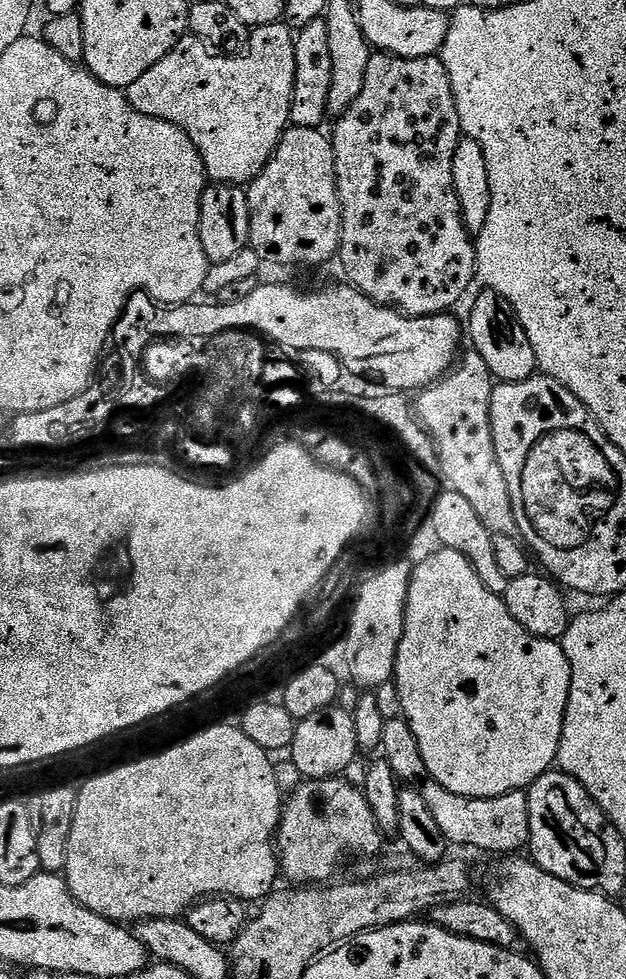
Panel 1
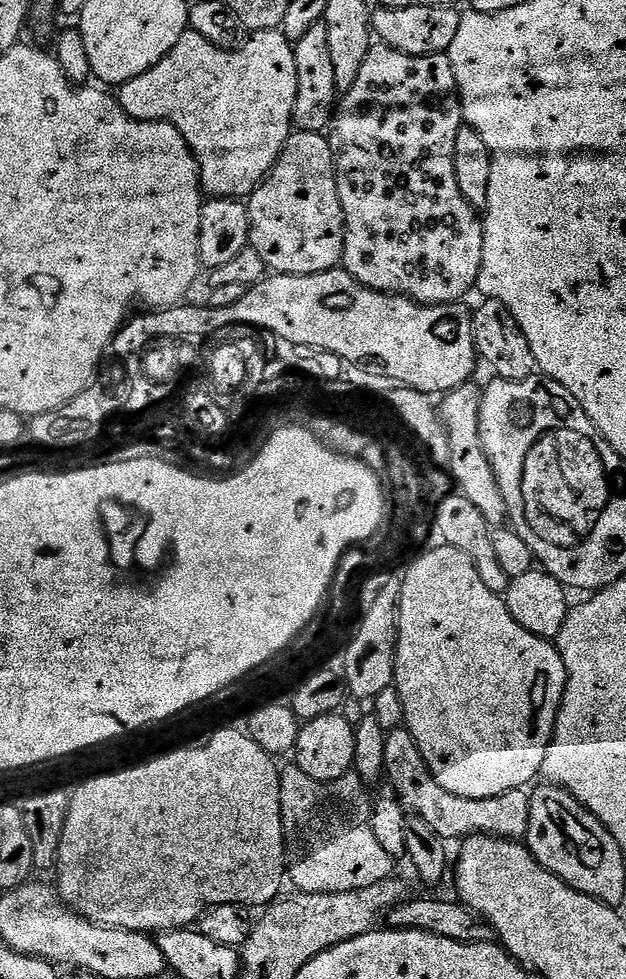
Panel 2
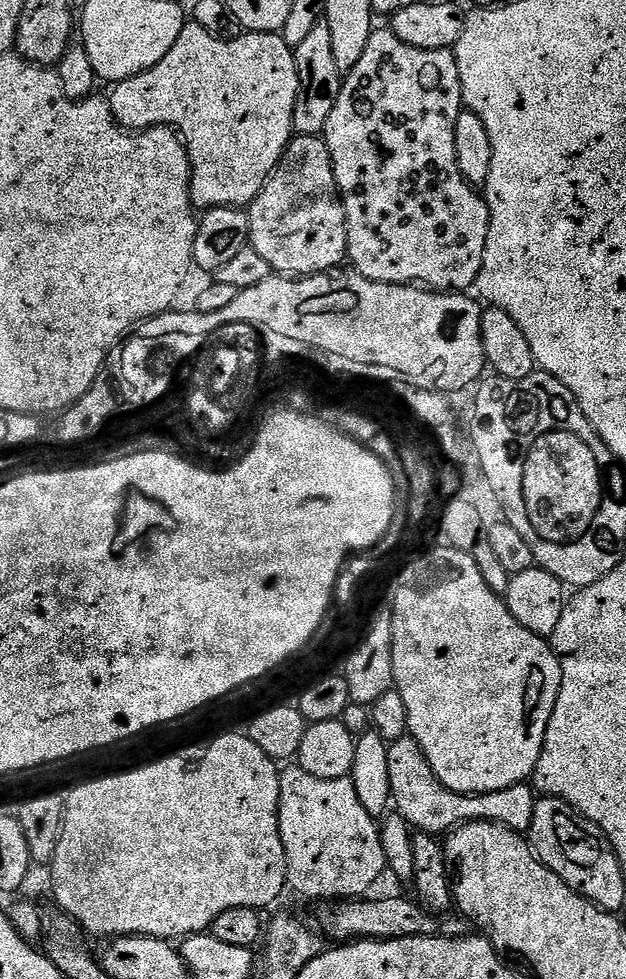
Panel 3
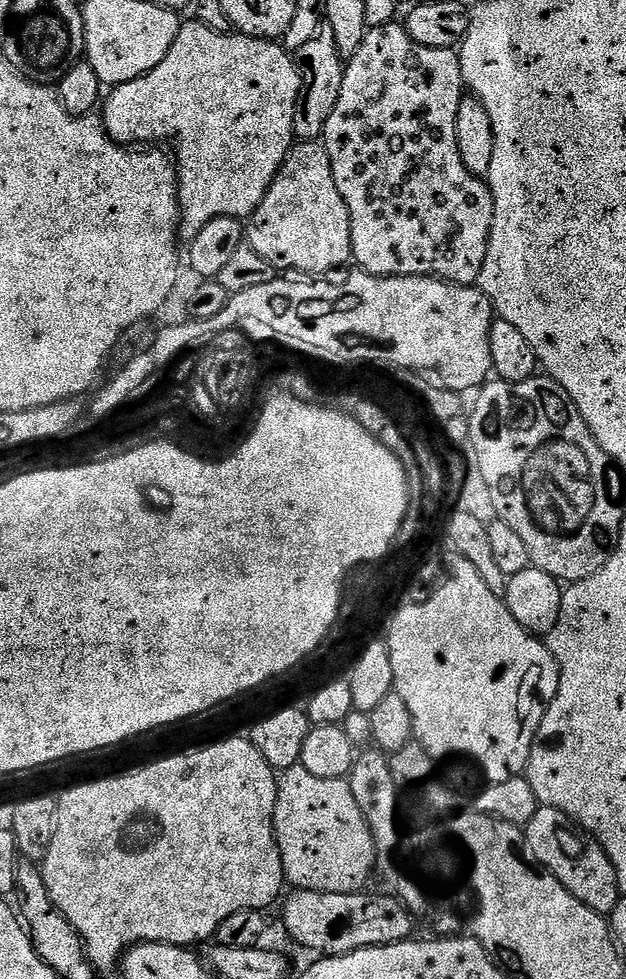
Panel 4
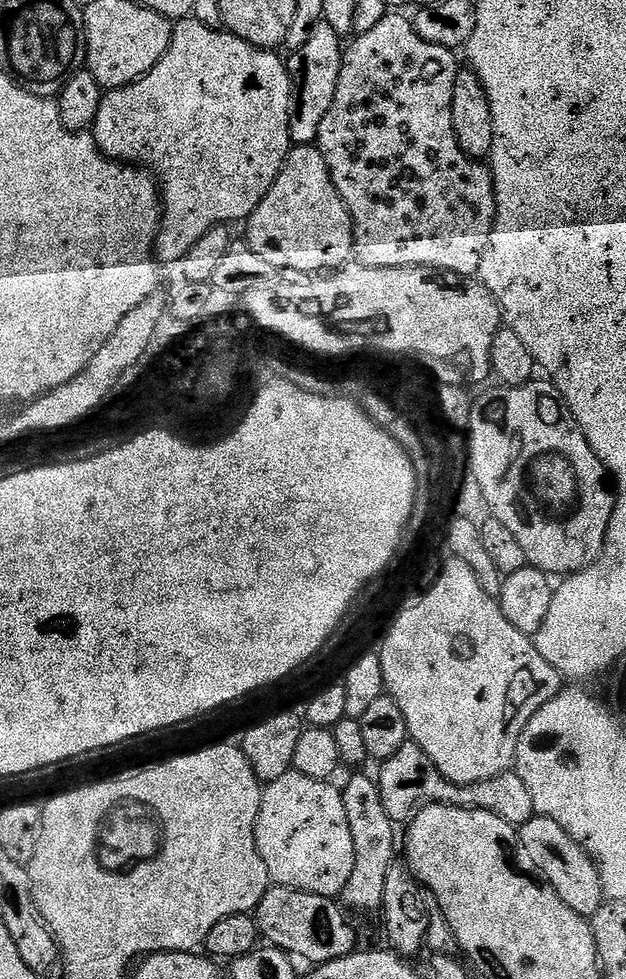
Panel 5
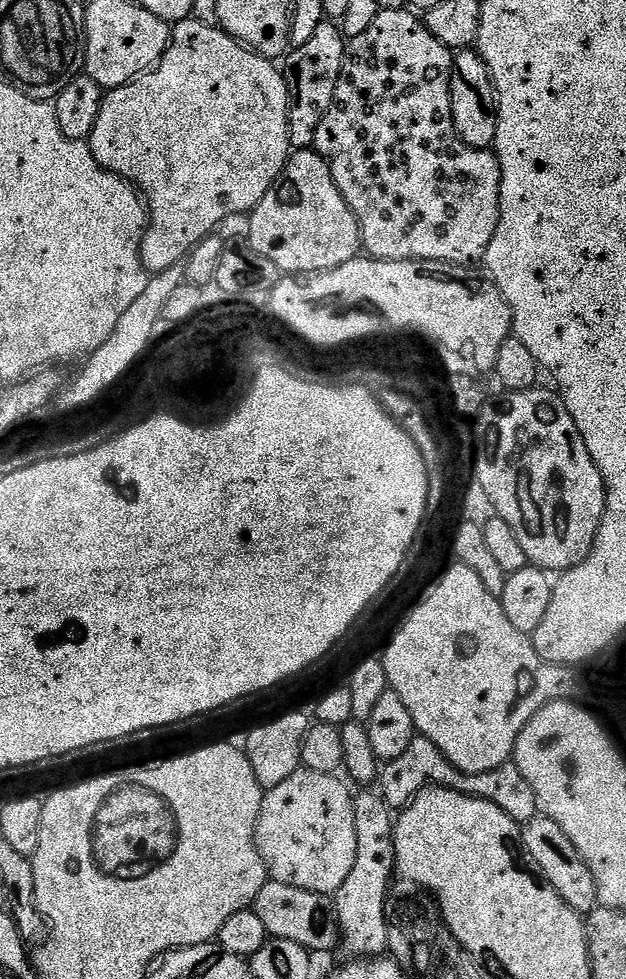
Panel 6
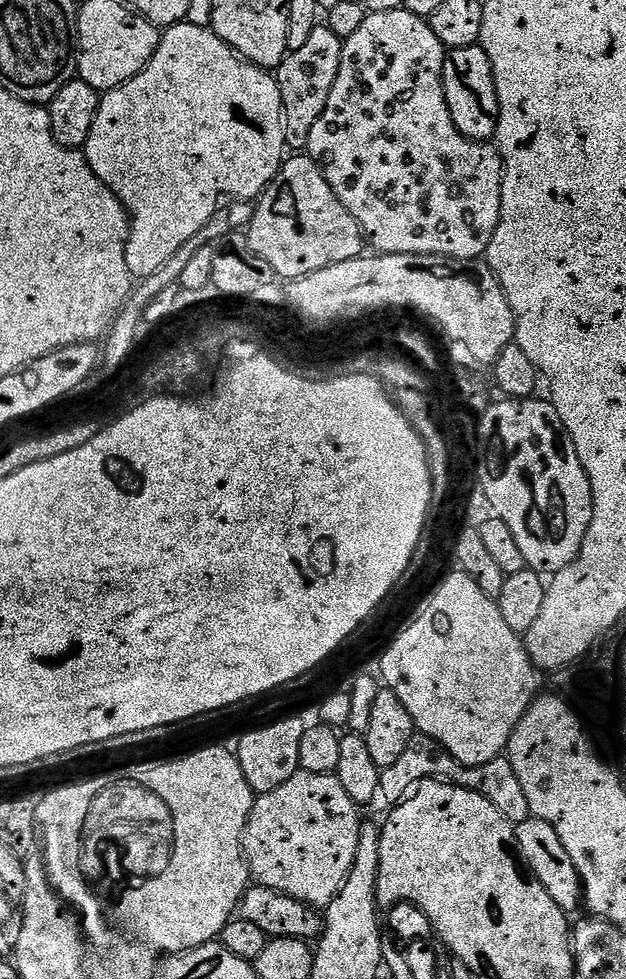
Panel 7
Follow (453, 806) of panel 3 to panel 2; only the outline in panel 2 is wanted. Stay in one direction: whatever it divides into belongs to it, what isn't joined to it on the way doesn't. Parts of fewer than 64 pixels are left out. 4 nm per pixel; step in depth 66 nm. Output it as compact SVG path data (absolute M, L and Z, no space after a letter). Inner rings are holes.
M407 727L393 728L386 738L386 762L384 776L387 783L400 797L405 809L417 812L431 831L442 837L445 842L463 841L469 836L498 836L502 840L523 841L530 826L531 795L525 789L510 790L506 794L498 794L494 798L462 798L458 794L450 794L434 778L432 771L422 758L422 750L418 750L418 742L409 734Z

